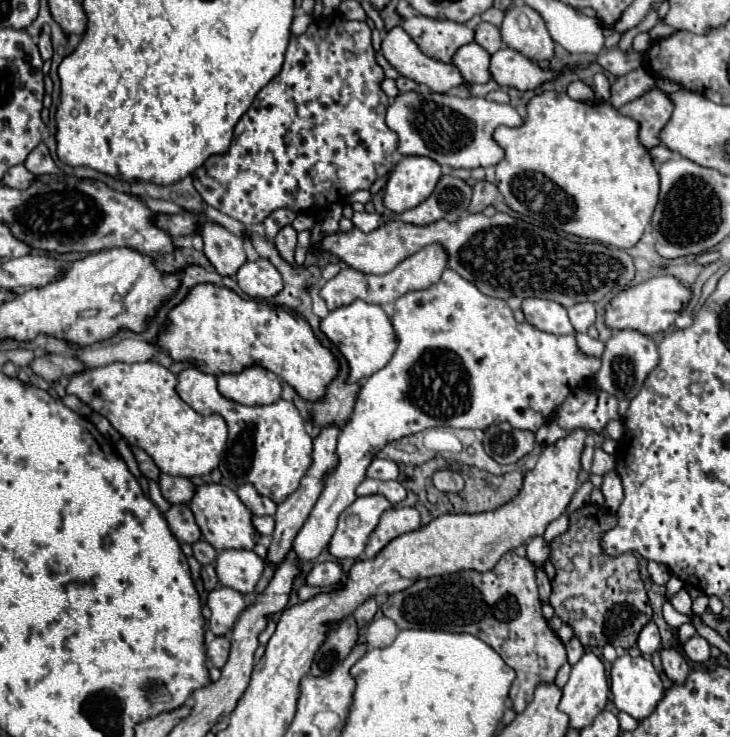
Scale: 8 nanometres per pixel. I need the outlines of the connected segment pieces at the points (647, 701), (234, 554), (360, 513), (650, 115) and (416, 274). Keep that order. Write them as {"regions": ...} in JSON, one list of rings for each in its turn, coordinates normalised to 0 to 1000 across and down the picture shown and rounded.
{"regions":[[[[860,886],[847,889],[847,894],[838,900],[838,908],[836,908],[836,938],[838,938],[838,951],[847,959],[847,965],[855,965],[855,967],[866,970],[874,978],[885,976],[896,965],[899,954],[910,943],[907,921],[899,913],[893,897],[879,891],[879,889],[877,891],[863,891]]],[[[310,745],[296,756],[299,788],[334,807],[348,802],[359,775],[362,761],[342,745]]],[[[521,672],[490,674],[466,696],[463,715],[449,739],[452,753],[460,758],[490,758],[521,707],[521,699],[534,688],[537,682]]],[[[896,118],[885,129],[852,142],[847,151],[849,151],[849,156],[858,156],[877,167],[874,191],[890,202],[890,199],[904,197],[901,180],[918,161],[921,148],[923,148],[923,142],[915,134],[915,129],[907,121]]],[[[586,332],[578,341],[556,349],[551,357],[545,357],[534,370],[526,373],[504,373],[496,368],[488,368],[482,362],[468,362],[468,368],[444,384],[444,389],[438,392],[438,403],[447,408],[449,419],[460,419],[468,414],[477,414],[488,406],[496,406],[501,411],[518,411],[518,414],[529,414],[529,411],[540,411],[545,403],[551,403],[553,398],[562,395],[573,395],[573,392],[584,392],[595,384],[600,384],[605,368],[611,365],[614,357],[614,346],[603,332]]]]}

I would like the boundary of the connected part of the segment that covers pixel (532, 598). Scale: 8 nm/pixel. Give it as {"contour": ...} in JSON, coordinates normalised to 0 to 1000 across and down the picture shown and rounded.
{"contour":[[[701,748],[690,750],[688,758],[677,767],[677,772],[655,777],[655,775],[627,775],[619,780],[575,786],[562,794],[556,802],[537,805],[532,815],[521,824],[529,837],[534,837],[545,853],[600,853],[600,856],[619,856],[619,859],[644,859],[668,872],[693,902],[707,910],[707,921],[699,932],[699,948],[704,954],[704,965],[715,967],[726,948],[732,946],[732,935],[740,927],[759,927],[764,908],[775,900],[775,881],[764,862],[751,851],[742,821],[737,810],[734,794],[734,775],[721,756],[712,756]]]}

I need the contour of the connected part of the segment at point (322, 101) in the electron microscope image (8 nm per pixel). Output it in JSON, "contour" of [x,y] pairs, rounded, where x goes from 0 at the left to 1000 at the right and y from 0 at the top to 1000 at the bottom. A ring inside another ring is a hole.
{"contour":[[[466,20],[430,26],[419,45],[397,53],[386,96],[353,123],[337,156],[323,167],[312,208],[288,213],[263,235],[268,259],[288,281],[334,305],[353,305],[384,281],[405,289],[438,289],[444,281],[449,284],[458,273],[466,273],[466,267],[477,267],[490,256],[507,256],[515,243],[537,229],[545,199],[545,183],[526,167],[534,137],[521,121],[523,107],[526,96],[512,80],[501,31],[474,28]]]}

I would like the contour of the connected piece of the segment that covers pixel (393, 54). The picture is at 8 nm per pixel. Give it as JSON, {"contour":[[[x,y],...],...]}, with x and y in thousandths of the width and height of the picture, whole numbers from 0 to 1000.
{"contour":[[[548,34],[526,47],[521,69],[548,102],[581,113],[597,126],[611,126],[636,110],[622,88],[581,75]]]}

